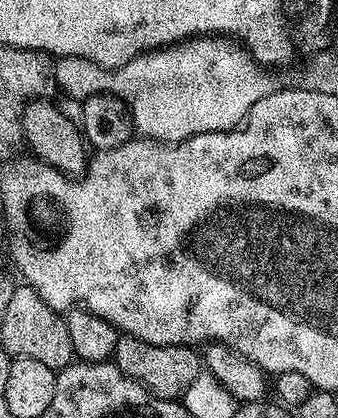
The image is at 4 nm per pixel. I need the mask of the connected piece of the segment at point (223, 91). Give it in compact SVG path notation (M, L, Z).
M200 36L155 50L112 71L79 56L56 57L53 62L53 82L57 90L76 100L89 98L94 94L114 95L126 103L130 110L134 133L160 144L174 144L198 134L236 129L246 119L253 104L257 104L257 100L277 89L277 82L267 74L270 73L261 69L240 45L217 36Z

